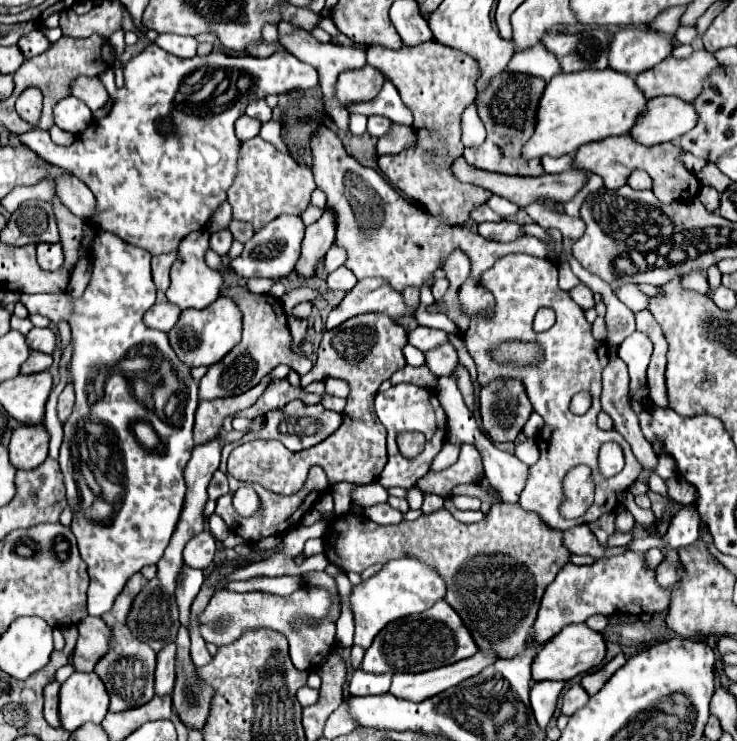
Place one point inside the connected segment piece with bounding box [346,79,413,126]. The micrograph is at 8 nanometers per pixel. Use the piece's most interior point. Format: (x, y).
(388, 104)

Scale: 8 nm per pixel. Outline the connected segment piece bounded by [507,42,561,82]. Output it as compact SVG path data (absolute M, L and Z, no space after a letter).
M541 42L533 48L515 52L513 60L509 62L507 70L513 72L523 72L523 74L531 74L531 76L543 76L543 80L549 82L555 74L561 72L559 60L555 58L553 52L549 52Z

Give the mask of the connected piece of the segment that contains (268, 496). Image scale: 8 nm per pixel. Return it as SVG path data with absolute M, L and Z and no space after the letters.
M321 468L315 470L315 482L313 482L313 486L305 486L301 492L297 492L297 494L293 494L293 496L273 494L273 492L265 490L263 486L255 486L255 490L257 490L257 494L261 496L261 502L263 502L263 512L261 512L261 516L253 516L253 518L239 518L239 514L235 512L235 508L233 508L233 504L231 504L233 492L239 488L239 484L241 484L239 480L235 480L233 476L229 476L229 494L225 494L225 496L221 496L221 498L217 500L215 514L219 514L219 516L225 520L225 524L229 526L229 530L231 530L233 534L245 538L247 542L259 542L259 538L277 536L277 534L287 532L287 530L293 528L293 526L297 526L297 524L301 522L303 514L309 512L309 510L313 508L315 500L317 500L323 492L327 492L329 486L331 486L331 484L329 484L329 478L325 476L325 470L321 470Z

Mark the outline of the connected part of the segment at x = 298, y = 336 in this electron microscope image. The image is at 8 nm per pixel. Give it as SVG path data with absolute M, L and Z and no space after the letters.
M291 316L289 318L289 322L287 322L287 326L289 326L289 332L291 332L291 350L295 350L295 348L299 348L303 342L305 342L305 334L307 334L307 318L295 318L295 316Z

